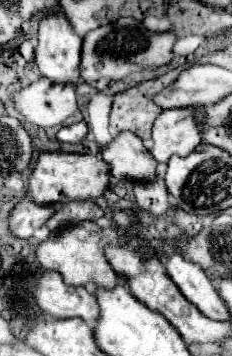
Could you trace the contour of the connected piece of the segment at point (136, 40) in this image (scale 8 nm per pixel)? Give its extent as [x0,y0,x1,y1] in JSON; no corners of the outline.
[80,18,176,84]

